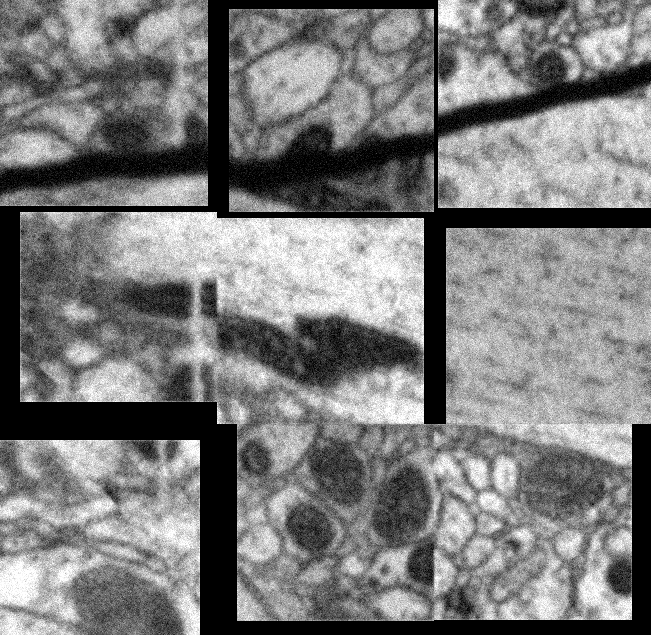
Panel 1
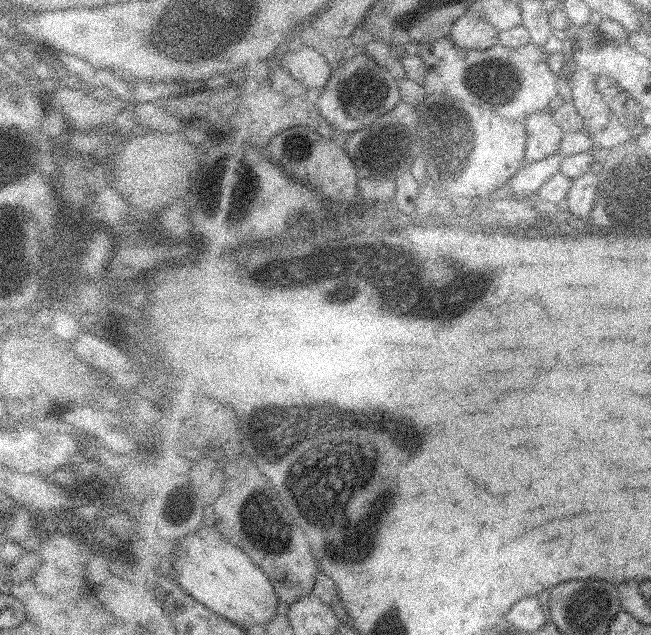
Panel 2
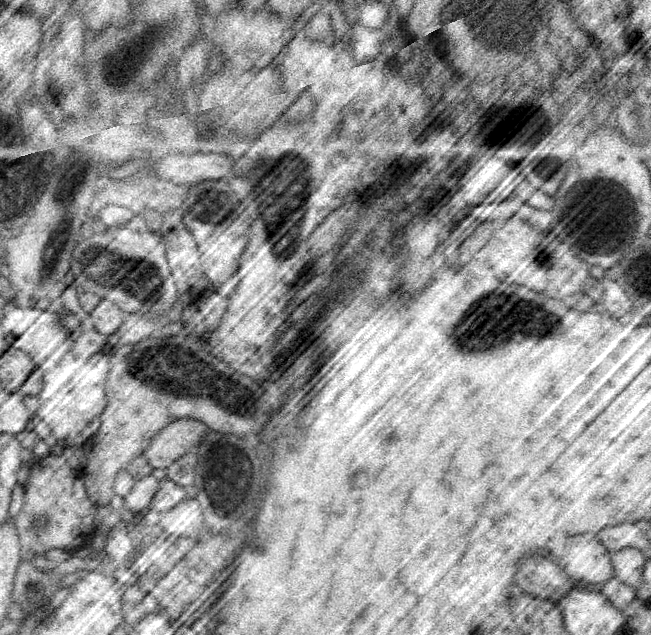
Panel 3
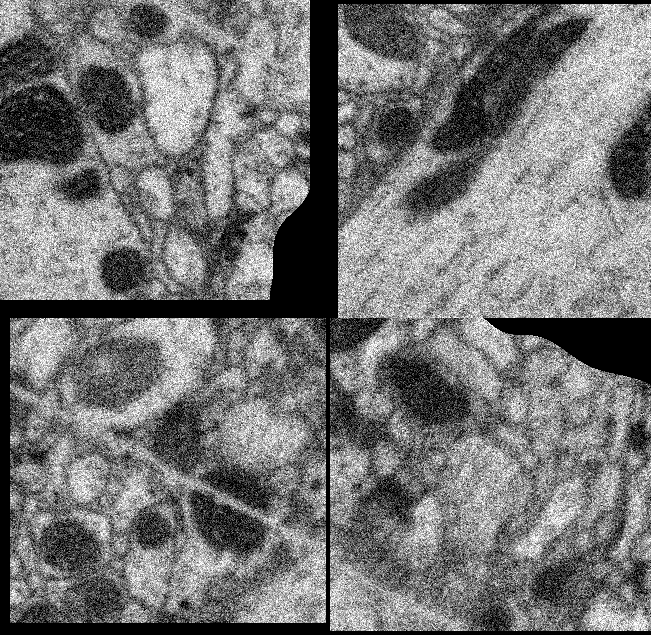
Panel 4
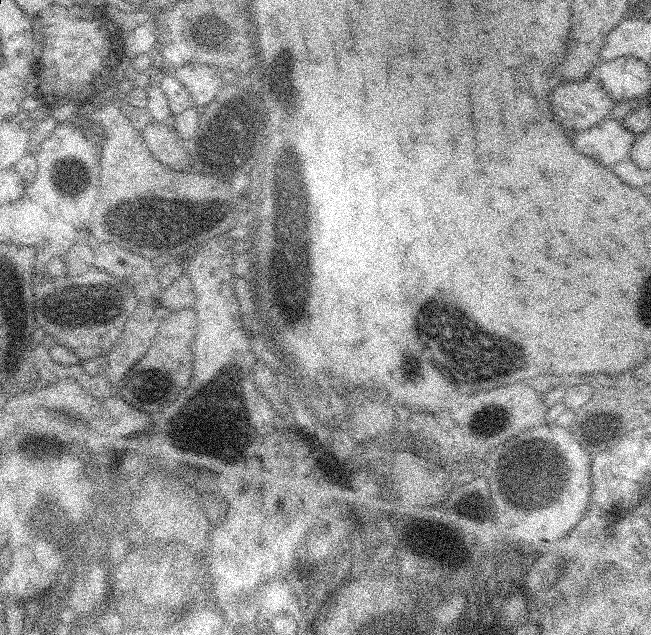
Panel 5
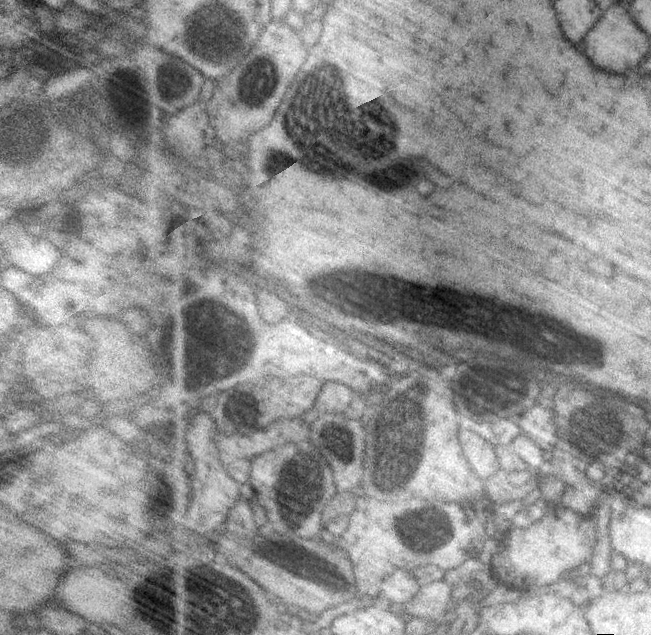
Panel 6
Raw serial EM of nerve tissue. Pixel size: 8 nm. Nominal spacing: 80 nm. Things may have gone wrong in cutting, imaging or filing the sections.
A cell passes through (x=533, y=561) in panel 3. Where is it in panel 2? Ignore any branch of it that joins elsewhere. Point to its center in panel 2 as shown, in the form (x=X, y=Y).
(x=583, y=611)

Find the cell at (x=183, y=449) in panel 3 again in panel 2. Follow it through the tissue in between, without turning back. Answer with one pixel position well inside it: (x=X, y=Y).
(x=546, y=134)

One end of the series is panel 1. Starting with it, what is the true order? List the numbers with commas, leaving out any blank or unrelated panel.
1, 2, 4, 6, 5, 3

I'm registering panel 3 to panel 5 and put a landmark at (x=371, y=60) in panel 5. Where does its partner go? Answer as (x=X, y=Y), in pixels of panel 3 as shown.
(x=341, y=578)

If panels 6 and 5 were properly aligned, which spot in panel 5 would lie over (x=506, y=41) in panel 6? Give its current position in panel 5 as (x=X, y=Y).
(x=565, y=208)

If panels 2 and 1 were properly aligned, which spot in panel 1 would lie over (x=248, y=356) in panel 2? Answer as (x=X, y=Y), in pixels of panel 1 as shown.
(x=221, y=241)

